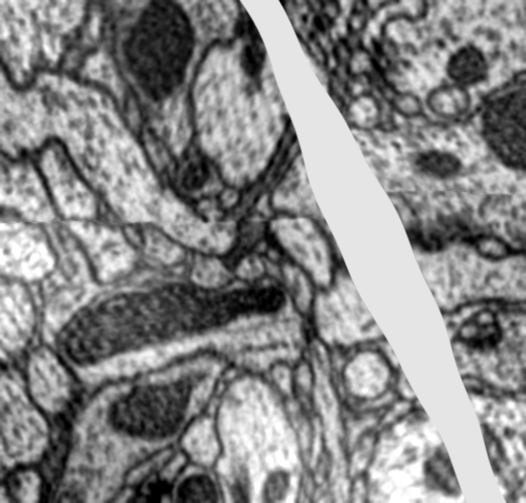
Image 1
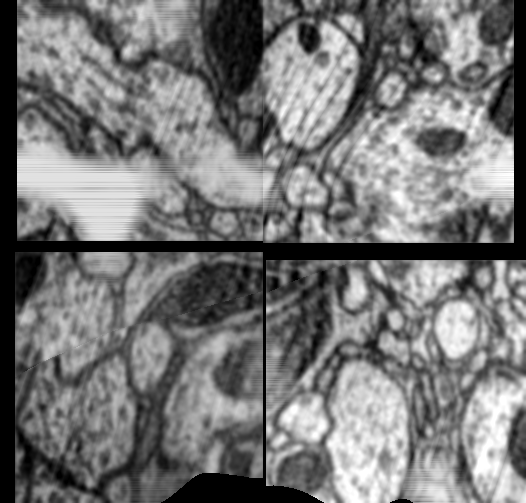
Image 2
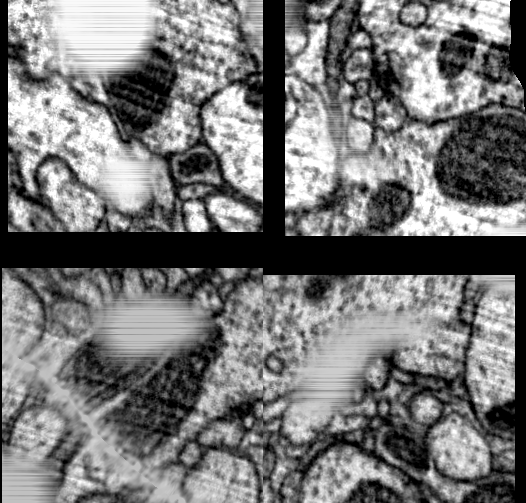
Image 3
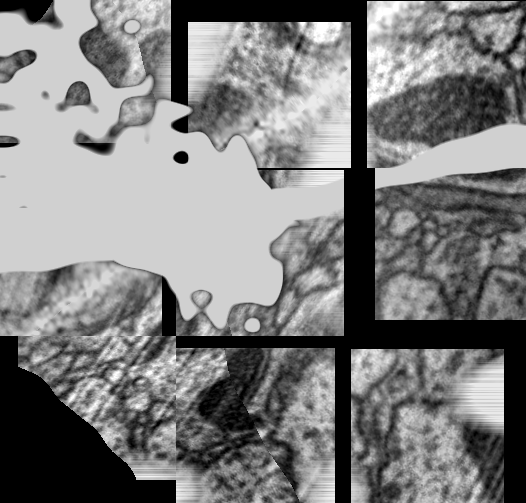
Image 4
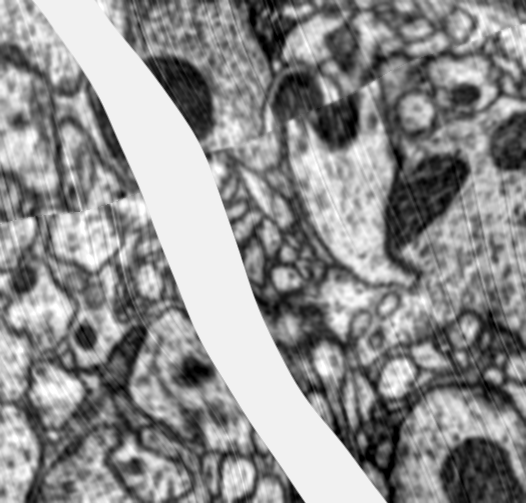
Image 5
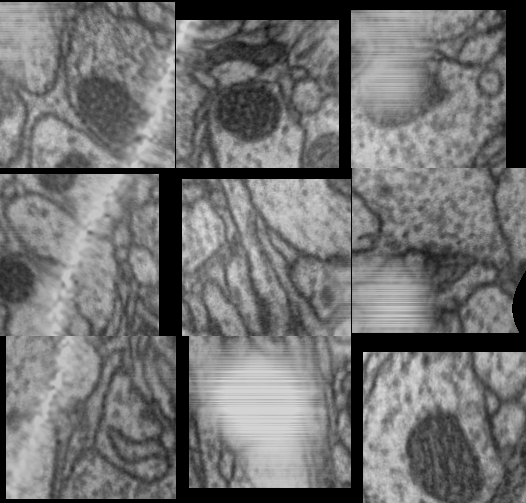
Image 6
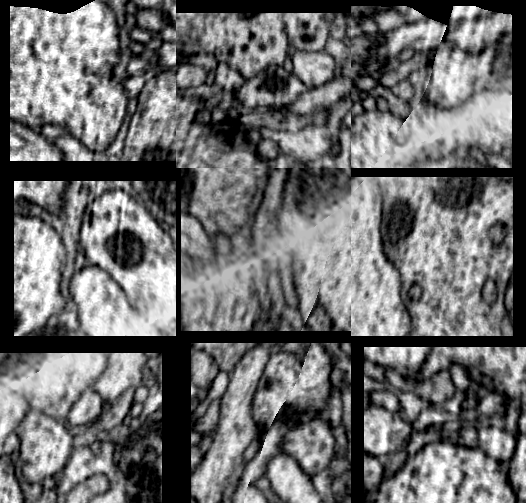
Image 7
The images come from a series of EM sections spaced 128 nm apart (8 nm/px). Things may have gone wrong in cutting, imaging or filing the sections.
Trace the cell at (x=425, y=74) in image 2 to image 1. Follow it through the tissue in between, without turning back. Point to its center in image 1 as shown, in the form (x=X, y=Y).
(x=407, y=105)

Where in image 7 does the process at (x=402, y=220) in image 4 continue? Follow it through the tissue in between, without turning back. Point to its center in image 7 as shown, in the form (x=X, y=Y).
(x=203, y=369)

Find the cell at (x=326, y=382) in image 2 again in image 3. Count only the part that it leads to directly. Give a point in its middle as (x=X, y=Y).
(x=191, y=454)

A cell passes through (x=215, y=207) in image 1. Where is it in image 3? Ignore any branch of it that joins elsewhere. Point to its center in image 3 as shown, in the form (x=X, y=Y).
(x=197, y=223)

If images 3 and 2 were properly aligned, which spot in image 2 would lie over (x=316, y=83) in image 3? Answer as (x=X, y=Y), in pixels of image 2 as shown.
(x=355, y=32)

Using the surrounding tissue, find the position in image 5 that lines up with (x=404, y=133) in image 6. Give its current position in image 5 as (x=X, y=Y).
(x=512, y=172)

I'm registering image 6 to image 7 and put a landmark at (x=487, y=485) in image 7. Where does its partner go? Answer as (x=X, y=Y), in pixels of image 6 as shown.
(x=448, y=377)

